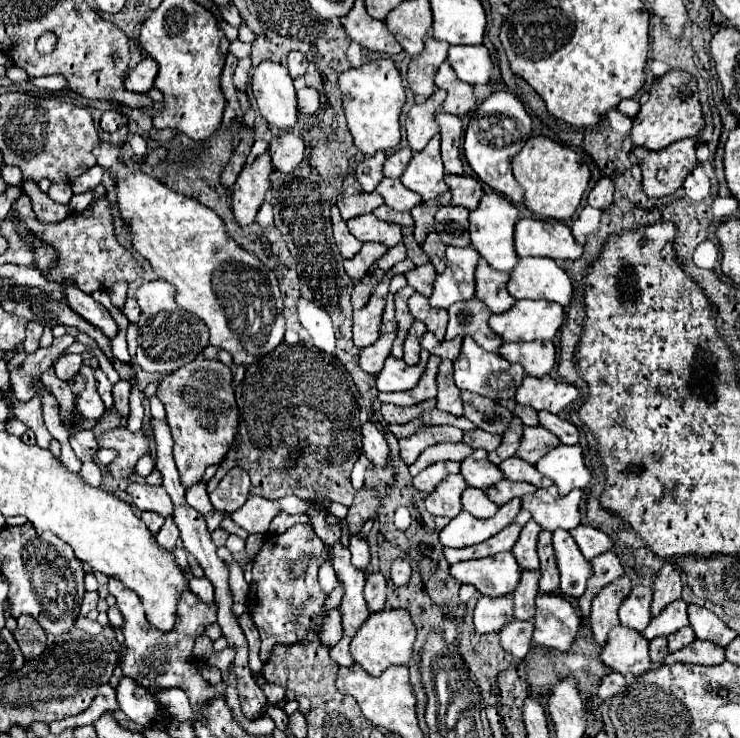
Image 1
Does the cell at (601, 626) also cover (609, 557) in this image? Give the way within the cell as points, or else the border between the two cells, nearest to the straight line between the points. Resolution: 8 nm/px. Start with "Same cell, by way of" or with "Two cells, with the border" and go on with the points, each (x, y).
Two cells, with the border (587, 619), (590, 617), (593, 599), (601, 592), (601, 589), (620, 579), (625, 574)

